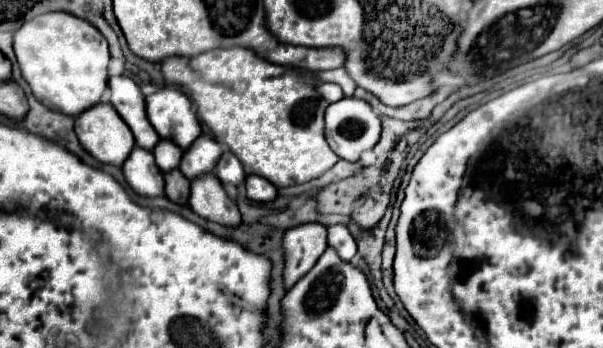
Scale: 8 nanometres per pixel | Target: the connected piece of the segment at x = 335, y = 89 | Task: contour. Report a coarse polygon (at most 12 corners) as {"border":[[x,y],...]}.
{"border":[[334,83],[320,85],[320,95],[330,103],[344,97]]}

